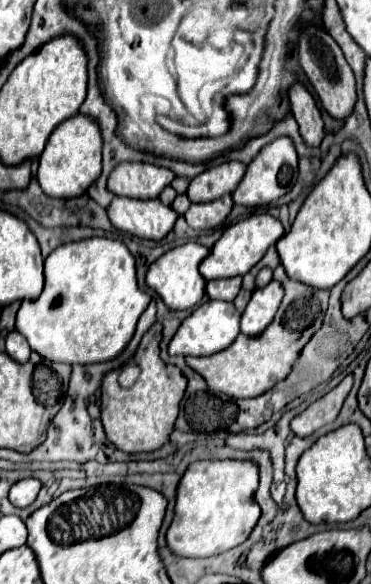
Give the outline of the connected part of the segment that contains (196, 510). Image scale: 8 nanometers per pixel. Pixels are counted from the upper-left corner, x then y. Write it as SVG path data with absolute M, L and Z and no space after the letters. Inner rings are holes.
M196 461L178 487L176 515L168 529L168 547L180 557L210 557L224 553L248 539L260 517L254 501L258 489L258 465L254 461Z

